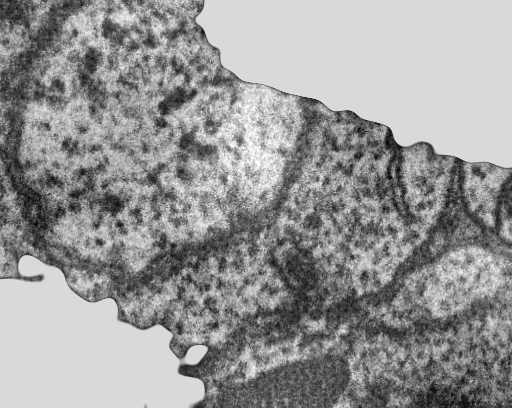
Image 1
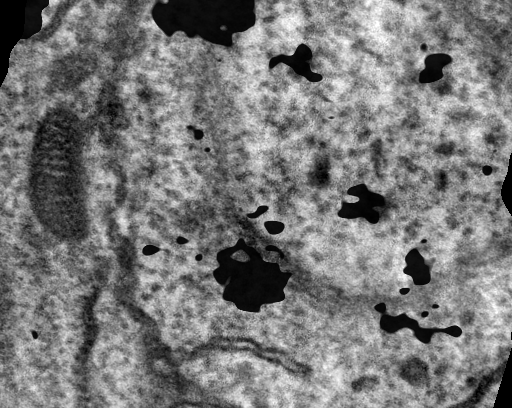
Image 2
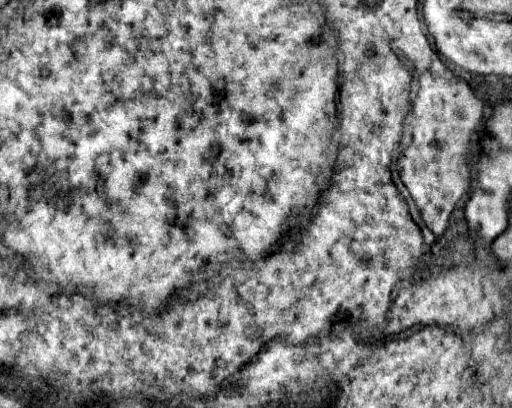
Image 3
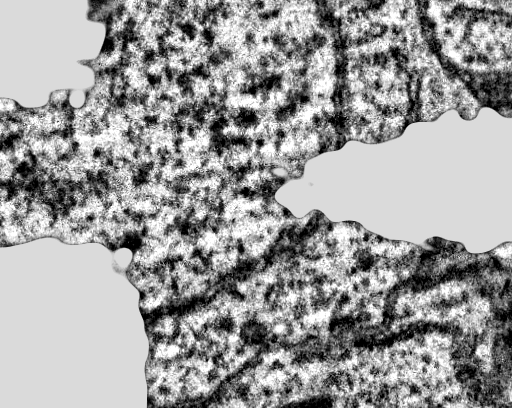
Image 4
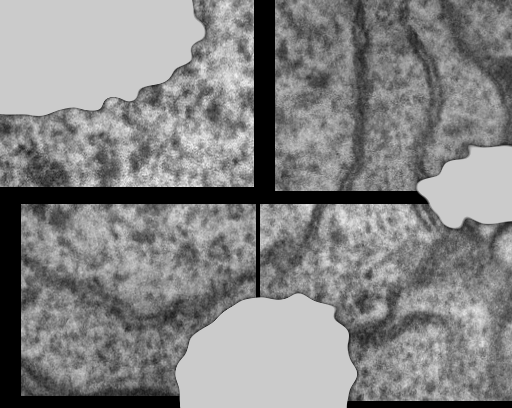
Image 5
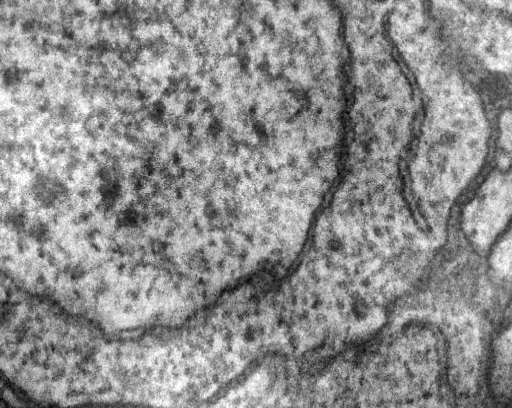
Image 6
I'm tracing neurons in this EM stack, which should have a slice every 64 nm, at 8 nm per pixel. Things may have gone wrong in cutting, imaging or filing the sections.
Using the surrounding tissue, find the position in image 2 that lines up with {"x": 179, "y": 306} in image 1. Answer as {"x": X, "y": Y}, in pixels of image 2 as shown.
{"x": 181, "y": 100}

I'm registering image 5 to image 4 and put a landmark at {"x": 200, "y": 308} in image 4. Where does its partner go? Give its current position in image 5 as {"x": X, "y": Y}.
{"x": 220, "y": 296}

